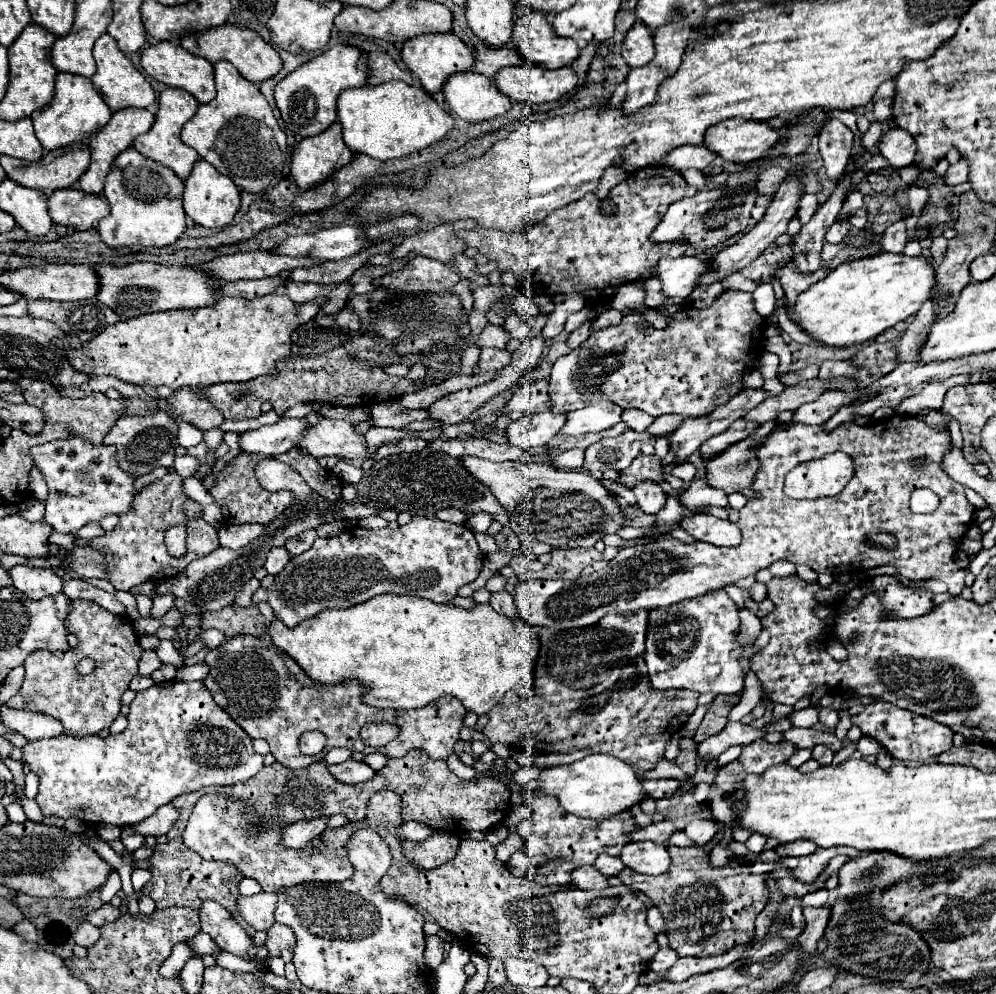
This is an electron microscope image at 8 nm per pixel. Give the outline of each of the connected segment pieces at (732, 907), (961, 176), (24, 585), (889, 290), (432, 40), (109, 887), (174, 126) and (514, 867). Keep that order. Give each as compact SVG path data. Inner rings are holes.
M668 846L668 850L674 866L684 866L690 870L672 868L668 874L656 876L654 890L650 888L642 894L646 894L662 912L670 948L674 948L678 956L716 956L728 952L736 944L752 940L754 918L764 910L768 900L767 875L751 873L749 863L744 862L744 869L740 869L740 874L702 880L698 872L692 872L712 870L708 868L708 854L702 848Z
M960 156L960 160L946 170L946 176L944 176L946 184L956 186L956 184L966 182L968 180L968 172L970 172L970 164L968 164L968 160L964 160L964 156Z
M14 566L10 568L10 576L14 580L14 588L24 592L30 600L40 600L62 592L62 578L48 568Z
M880 252L874 256L856 258L856 260L840 264L826 278L822 278L814 286L810 286L806 292L802 292L796 300L794 320L800 328L810 332L822 344L828 344L828 346L862 344L862 342L874 340L878 334L892 328L896 322L902 322L914 316L924 304L924 300L928 300L934 286L936 286L936 270L926 256L920 254L916 258L910 258L906 254Z
M452 32L448 34L420 34L416 38L410 38L402 46L402 60L408 66L408 70L420 80L422 88L428 94L436 94L442 90L446 78L454 72L464 72L470 70L474 64L474 54L472 50Z
M112 870L110 876L108 876L108 880L104 882L104 888L100 888L100 892L102 892L102 902L104 902L104 904L110 902L110 900L118 894L118 890L120 890L120 874L118 874L116 870Z
M166 88L160 92L160 98L158 98L158 104L160 104L160 110L156 114L156 122L154 126L146 132L146 134L140 134L136 140L134 140L134 148L144 154L146 158L152 158L164 166L168 166L170 170L174 170L182 180L188 178L190 170L194 168L196 160L198 160L198 152L194 148L188 148L182 140L180 140L180 130L184 128L184 124L196 114L198 110L198 102L192 94L188 94L186 90L180 90L180 88Z
M520 838L522 844L520 848L510 856L510 862L508 862L508 868L512 870L514 876L524 876L526 870L530 868L530 860L528 860L528 852L524 852L524 838Z

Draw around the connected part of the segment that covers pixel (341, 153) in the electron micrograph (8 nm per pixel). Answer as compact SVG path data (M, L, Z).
M334 122L322 134L304 138L296 144L290 170L296 184L308 190L344 168L352 158L354 154L342 138L342 124Z

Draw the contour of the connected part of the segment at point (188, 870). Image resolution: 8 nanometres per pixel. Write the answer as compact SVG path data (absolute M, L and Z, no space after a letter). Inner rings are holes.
M198 790L192 794L182 794L176 800L172 800L172 804L178 808L180 812L180 820L176 820L176 824L172 824L170 832L166 834L168 842L166 844L158 844L154 848L154 854L148 858L150 862L150 882L142 888L144 896L150 896L156 902L156 908L172 908L172 906L190 906L194 910L200 908L202 900L210 898L216 900L218 904L222 904L232 916L236 916L236 898L240 896L238 892L238 882L244 878L244 874L226 862L208 862L202 860L200 854L192 854L190 848L184 846L182 842L182 832L186 828L186 820L194 808L194 804L210 790Z

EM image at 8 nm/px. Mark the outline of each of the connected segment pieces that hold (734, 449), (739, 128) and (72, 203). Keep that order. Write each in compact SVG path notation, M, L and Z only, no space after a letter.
M750 438L740 440L738 444L730 446L720 456L708 460L706 462L708 484L714 488L722 488L726 494L748 488L758 470L758 462L748 458L748 446L752 446L752 444L754 444L754 440L750 440Z
M730 118L708 128L704 146L728 162L748 164L762 158L762 154L774 146L776 140L778 134L764 122Z
M80 188L56 190L48 198L50 218L60 226L76 230L94 228L108 212L110 208L104 194L86 194Z

